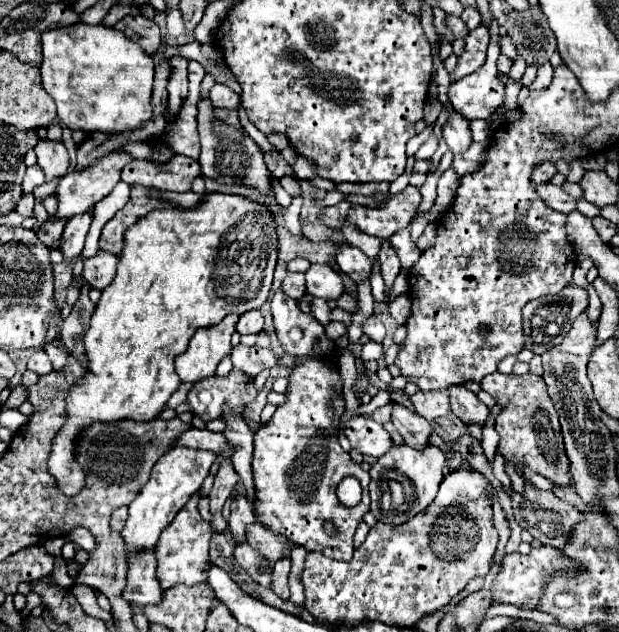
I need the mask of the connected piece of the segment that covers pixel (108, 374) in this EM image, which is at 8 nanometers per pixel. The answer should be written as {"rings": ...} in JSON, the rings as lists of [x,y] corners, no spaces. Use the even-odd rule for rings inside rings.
{"rings":[[[206,193],[202,197],[202,201],[190,209],[154,209],[148,215],[140,217],[126,233],[124,233],[124,249],[120,253],[120,261],[118,261],[118,273],[114,277],[114,281],[110,283],[110,287],[106,287],[102,291],[102,297],[96,305],[96,311],[92,315],[90,321],[90,329],[84,335],[84,345],[86,345],[86,355],[88,355],[88,371],[86,377],[76,383],[68,397],[66,397],[66,411],[68,411],[68,421],[66,425],[60,429],[60,433],[54,439],[52,445],[52,453],[50,453],[50,473],[56,479],[58,489],[64,495],[76,495],[82,487],[84,487],[84,473],[80,467],[70,467],[72,455],[74,455],[74,437],[78,435],[78,431],[94,421],[118,421],[118,419],[134,419],[134,421],[150,421],[154,417],[158,417],[158,413],[164,409],[166,401],[170,399],[170,395],[178,389],[180,385],[180,377],[174,371],[174,359],[178,355],[182,355],[188,349],[188,341],[194,335],[194,331],[198,327],[210,327],[214,323],[220,323],[228,313],[246,313],[250,309],[260,309],[262,303],[268,299],[270,287],[272,287],[272,275],[274,275],[274,267],[278,261],[278,233],[276,233],[276,223],[272,219],[272,213],[266,209],[266,205],[258,203],[258,201],[248,201],[242,195],[226,195],[226,193]]]}

